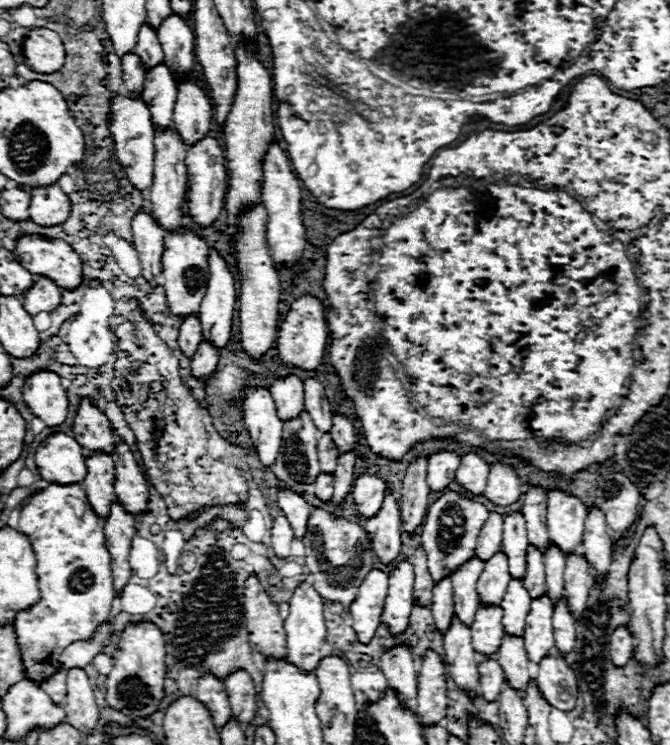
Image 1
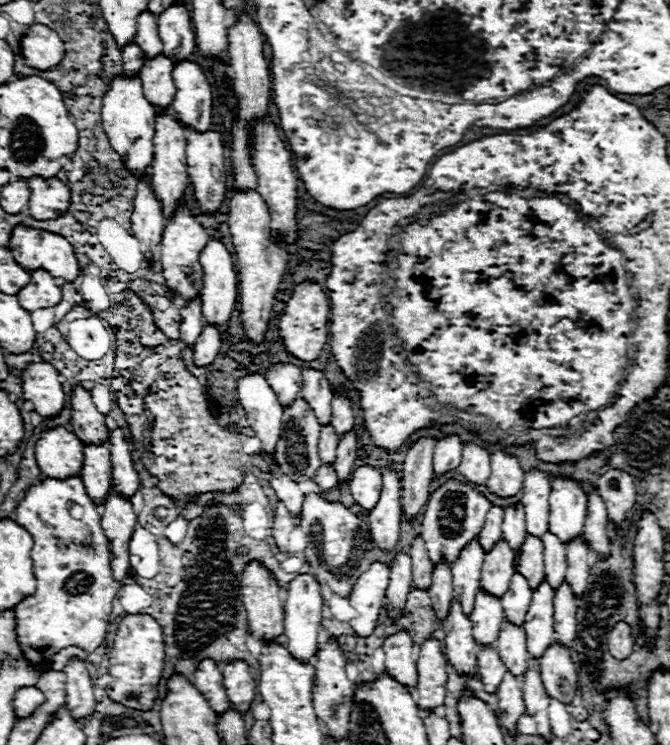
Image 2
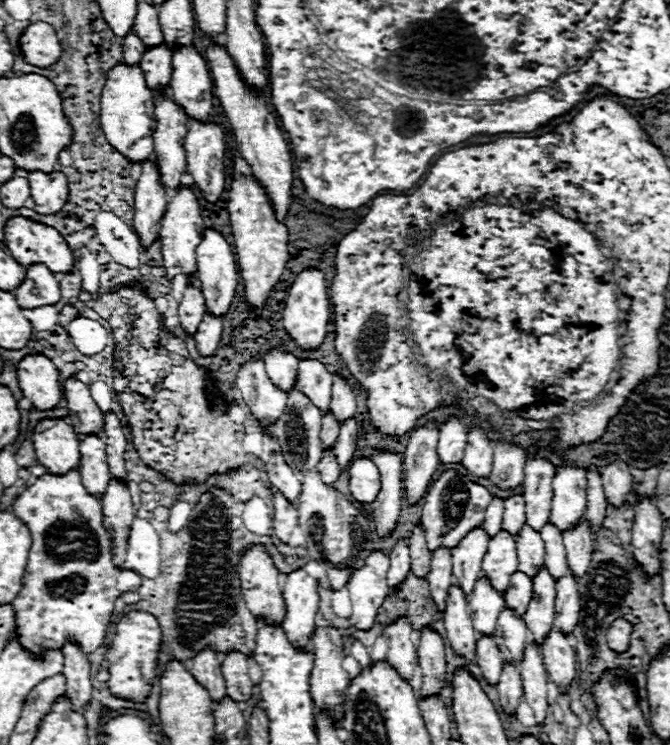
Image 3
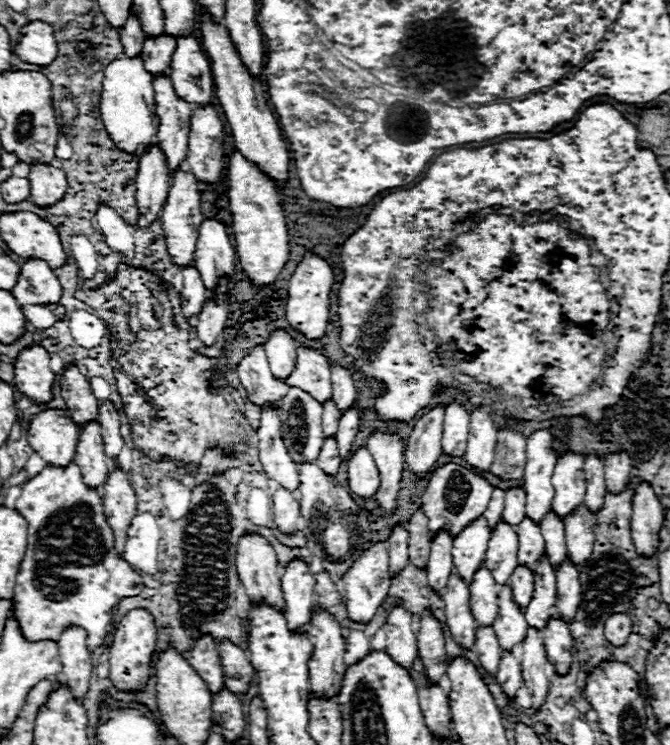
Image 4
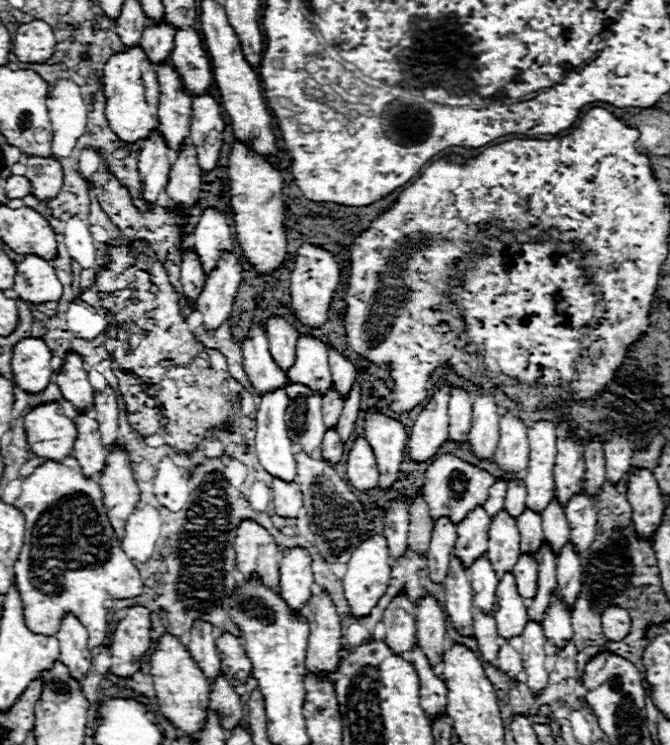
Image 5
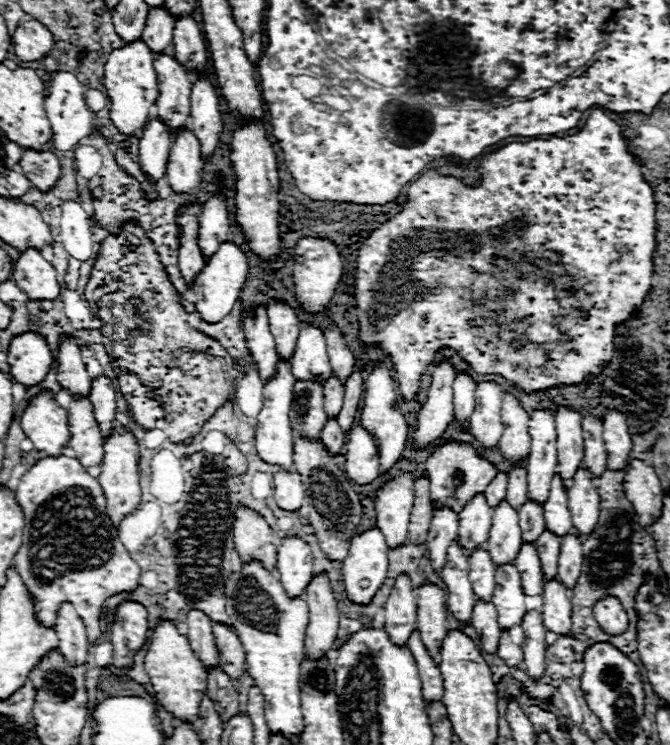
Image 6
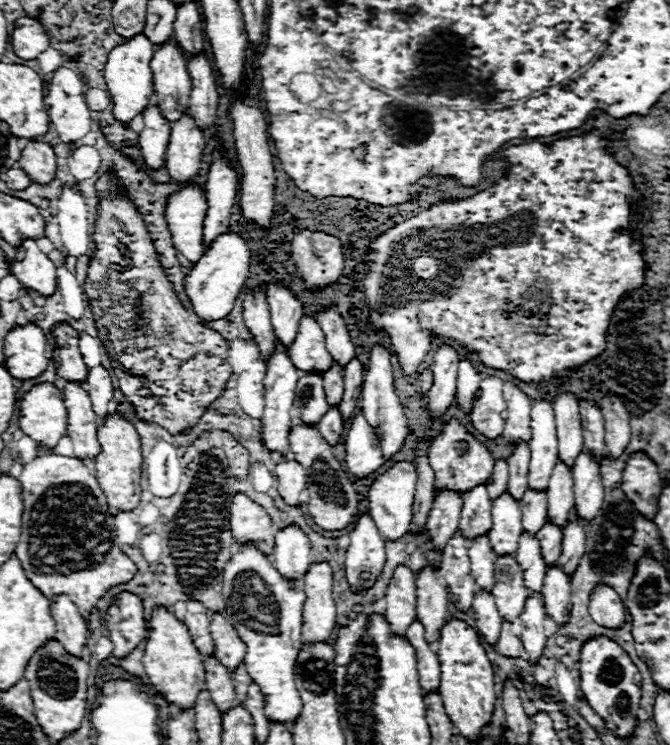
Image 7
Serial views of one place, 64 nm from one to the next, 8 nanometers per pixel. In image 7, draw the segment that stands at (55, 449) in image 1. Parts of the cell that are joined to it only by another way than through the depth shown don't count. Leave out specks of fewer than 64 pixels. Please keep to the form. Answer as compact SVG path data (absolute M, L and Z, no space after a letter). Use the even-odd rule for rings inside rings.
M36 384L20 400L18 424L36 444L54 450L58 440L66 436L66 406L54 384Z

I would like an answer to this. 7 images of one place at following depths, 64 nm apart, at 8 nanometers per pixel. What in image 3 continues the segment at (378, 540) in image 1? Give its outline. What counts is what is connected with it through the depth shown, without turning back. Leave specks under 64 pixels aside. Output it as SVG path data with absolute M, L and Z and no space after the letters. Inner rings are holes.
M380 452L374 456L374 462L380 470L382 488L372 502L372 520L376 534L388 538L392 536L402 510L402 458L392 452Z

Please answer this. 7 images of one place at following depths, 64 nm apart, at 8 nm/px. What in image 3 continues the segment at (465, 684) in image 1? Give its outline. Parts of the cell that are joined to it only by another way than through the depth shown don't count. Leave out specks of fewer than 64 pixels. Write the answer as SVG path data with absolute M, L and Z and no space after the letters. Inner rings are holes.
M454 584L448 592L444 626L446 626L446 638L452 646L452 652L464 658L466 662L474 662L478 634L474 632L472 618L468 614L468 602L458 584Z

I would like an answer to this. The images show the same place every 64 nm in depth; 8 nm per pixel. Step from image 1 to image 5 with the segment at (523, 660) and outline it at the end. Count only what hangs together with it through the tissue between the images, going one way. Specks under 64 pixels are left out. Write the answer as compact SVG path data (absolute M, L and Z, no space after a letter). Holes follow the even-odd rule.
M512 572L504 574L504 578L498 582L494 618L496 618L496 628L500 630L500 638L504 638L506 642L514 636L520 636L528 622L526 606L516 592L516 582Z

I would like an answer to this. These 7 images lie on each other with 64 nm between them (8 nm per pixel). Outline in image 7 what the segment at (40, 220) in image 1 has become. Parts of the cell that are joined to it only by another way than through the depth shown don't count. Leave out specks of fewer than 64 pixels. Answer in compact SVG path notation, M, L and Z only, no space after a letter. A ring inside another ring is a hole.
M28 142L22 150L18 166L22 170L28 170L32 174L32 182L36 184L48 184L52 178L56 178L56 154L50 144L46 142Z

